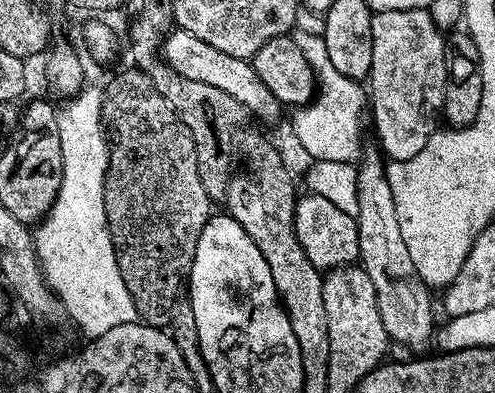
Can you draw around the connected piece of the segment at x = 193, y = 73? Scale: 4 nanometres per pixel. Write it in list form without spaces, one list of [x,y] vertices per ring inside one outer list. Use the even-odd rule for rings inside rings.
[[[176,28],[164,39],[162,61],[164,65],[174,68],[178,76],[186,76],[186,80],[198,80],[202,84],[211,84],[213,88],[222,88],[222,92],[236,101],[237,106],[244,107],[251,117],[253,114],[258,121],[265,122],[268,126],[274,125],[280,118],[282,104],[276,99],[274,92],[270,92],[270,88],[266,88],[266,84],[258,80],[258,72],[254,72],[249,59],[218,52],[218,48],[206,44],[206,40],[198,40],[198,36]]]

